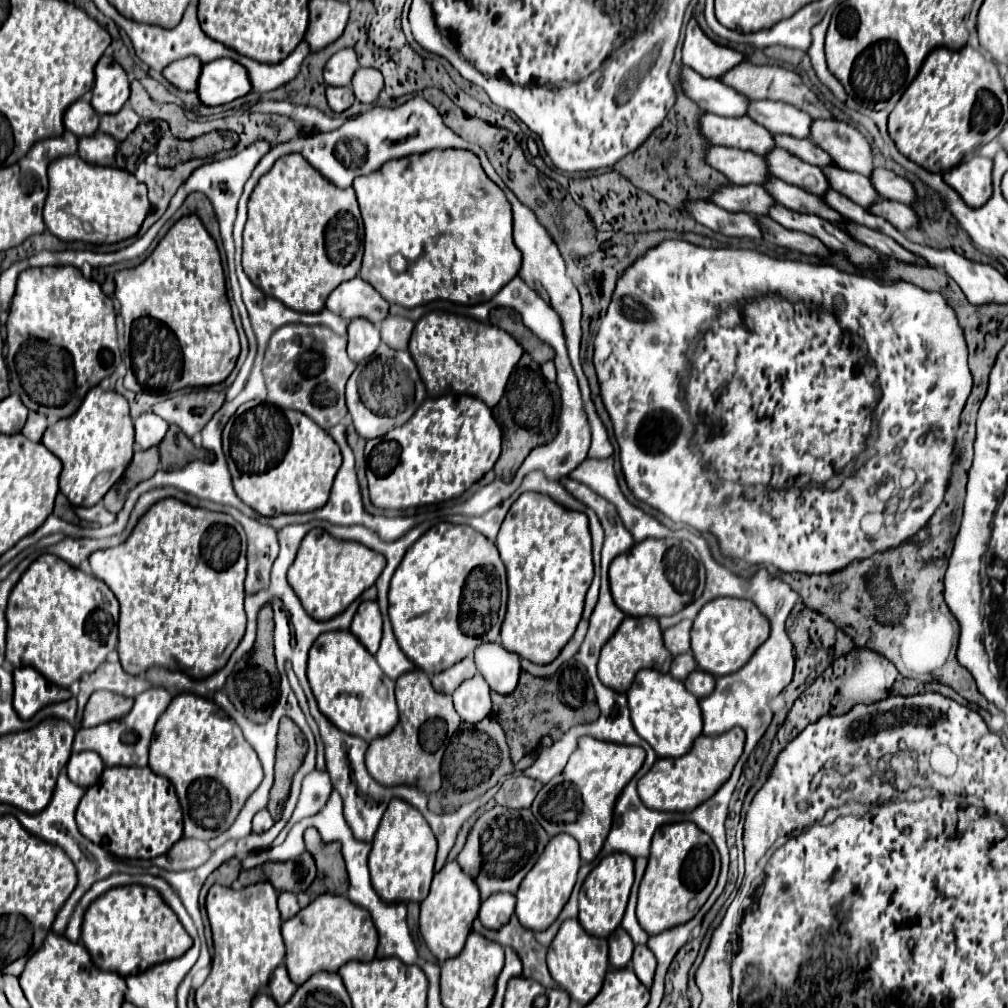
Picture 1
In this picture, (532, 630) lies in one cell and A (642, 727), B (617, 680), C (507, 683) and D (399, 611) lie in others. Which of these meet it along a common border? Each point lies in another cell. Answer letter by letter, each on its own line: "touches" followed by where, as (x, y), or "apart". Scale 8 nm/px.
A: apart
B: apart
C: touches (510, 651)
D: touches (507, 588)

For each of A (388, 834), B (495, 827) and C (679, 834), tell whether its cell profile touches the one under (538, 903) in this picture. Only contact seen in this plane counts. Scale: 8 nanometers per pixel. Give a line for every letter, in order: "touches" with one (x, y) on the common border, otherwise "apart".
A: apart
B: touches (532, 866)
C: apart

